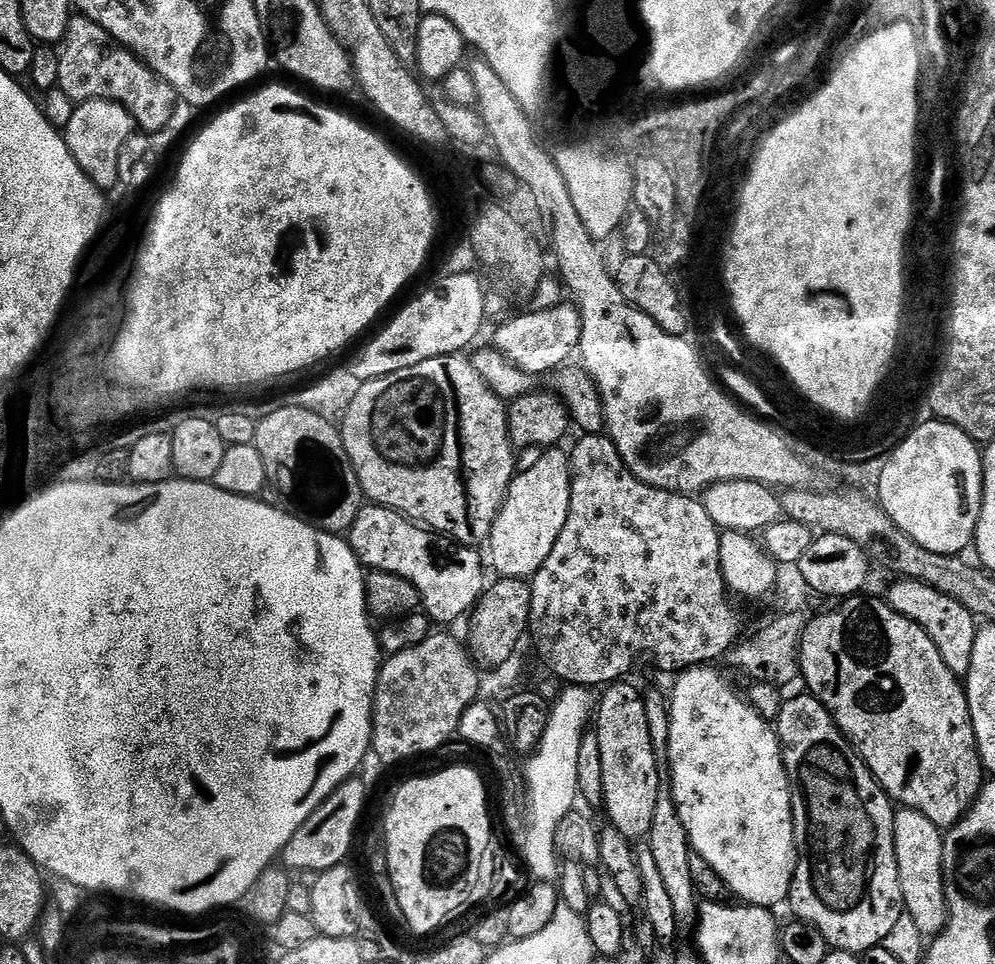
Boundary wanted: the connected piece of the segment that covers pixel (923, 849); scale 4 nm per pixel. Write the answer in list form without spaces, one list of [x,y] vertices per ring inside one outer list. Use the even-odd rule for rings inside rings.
[[[903,806],[895,809],[894,846],[898,862],[898,878],[902,882],[903,911],[914,918],[914,926],[925,938],[935,938],[947,920],[947,904],[944,898],[944,871],[942,850],[944,837],[941,825],[930,822],[918,810]]]

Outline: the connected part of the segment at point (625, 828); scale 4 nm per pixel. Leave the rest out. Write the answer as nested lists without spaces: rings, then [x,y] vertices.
[[[628,682],[609,684],[603,689],[604,697],[601,700],[599,697],[598,707],[594,712],[594,728],[598,746],[602,750],[602,808],[603,811],[608,811],[607,823],[617,828],[627,840],[636,842],[647,837],[654,822],[654,802],[658,802],[662,768],[650,742],[641,689],[624,683]]]

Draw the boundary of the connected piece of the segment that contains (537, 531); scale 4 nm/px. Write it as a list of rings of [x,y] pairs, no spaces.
[[[555,446],[541,451],[525,472],[517,471],[512,477],[508,497],[498,510],[486,541],[487,559],[497,577],[531,581],[542,562],[550,558],[550,550],[554,550],[554,542],[558,542],[558,534],[562,534],[562,526],[566,526],[570,514],[572,462],[569,453],[562,449]]]

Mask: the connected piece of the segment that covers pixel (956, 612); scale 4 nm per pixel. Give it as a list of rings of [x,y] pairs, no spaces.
[[[903,578],[895,581],[897,584],[886,593],[888,605],[898,614],[910,618],[938,646],[942,654],[942,662],[950,666],[950,670],[955,676],[967,677],[970,670],[970,658],[974,656],[974,638],[978,627],[977,617],[973,616],[962,602],[934,590],[917,580],[905,580]]]

